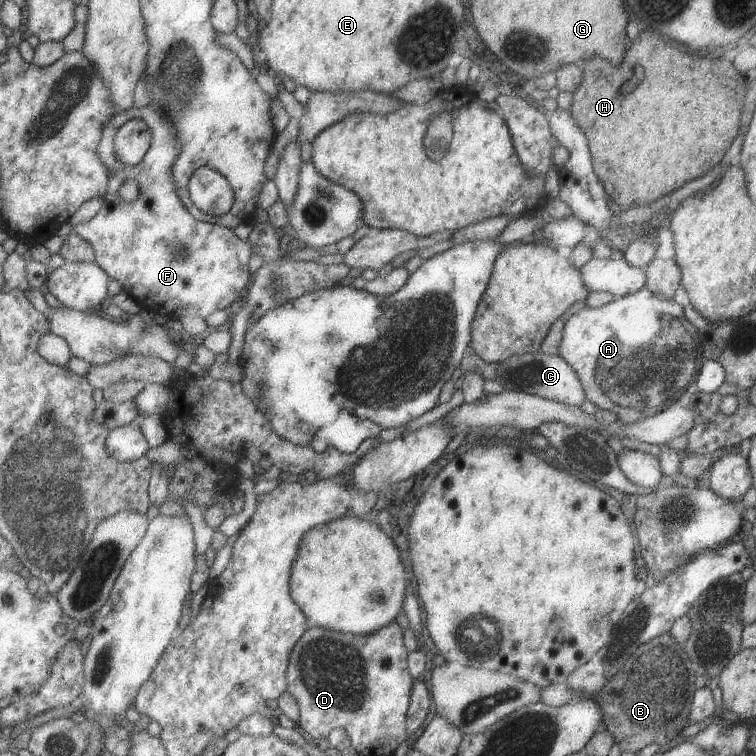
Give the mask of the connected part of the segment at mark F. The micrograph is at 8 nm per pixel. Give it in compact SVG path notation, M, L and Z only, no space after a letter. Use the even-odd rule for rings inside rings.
M153 104L143 108L132 108L120 111L103 128L103 140L97 148L97 154L101 160L108 164L112 171L109 190L104 196L101 209L89 221L73 225L71 230L89 240L96 250L96 262L109 273L110 278L119 280L125 291L137 298L137 302L144 309L157 314L163 314L170 319L178 319L181 316L200 316L209 318L217 310L228 310L228 307L239 300L243 290L248 288L252 282L253 274L249 272L249 260L253 256L253 244L248 239L241 240L232 228L223 225L207 223L197 220L192 212L183 204L181 197L177 194L177 186L173 180L173 164L181 156L181 144L177 138L177 128L169 120L169 112L159 110ZM133 119L141 119L153 134L152 145L145 158L135 166L125 166L117 158L115 143L117 133ZM127 180L137 180L141 188L141 196L135 202L127 202L121 198L119 188Z

